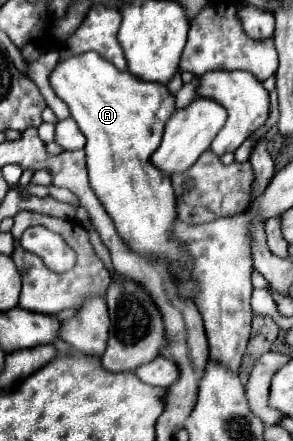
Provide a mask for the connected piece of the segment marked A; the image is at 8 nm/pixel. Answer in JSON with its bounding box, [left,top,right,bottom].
[48,52,196,302]

